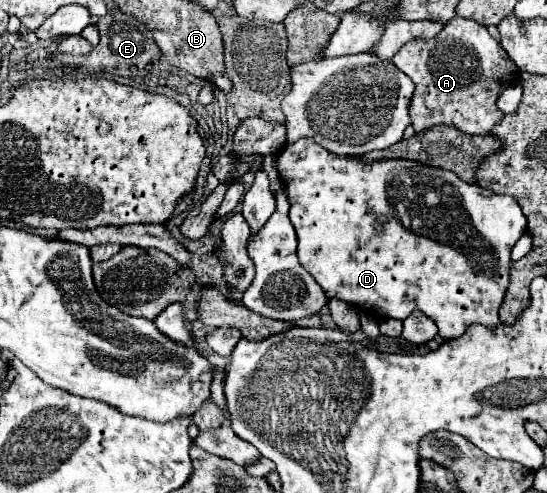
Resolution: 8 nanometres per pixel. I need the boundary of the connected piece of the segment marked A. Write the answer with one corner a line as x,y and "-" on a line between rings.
464,17
450,19
432,39
404,43
392,63
416,85
410,103
410,119
416,131
446,123
470,135
488,135
504,119
496,105
498,95
520,79
520,69
488,29

